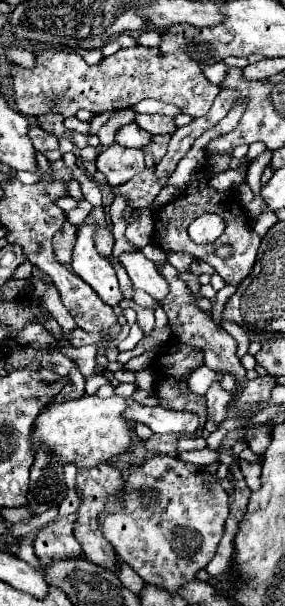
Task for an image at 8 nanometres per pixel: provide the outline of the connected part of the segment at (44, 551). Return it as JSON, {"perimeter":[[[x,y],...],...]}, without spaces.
{"perimeter":[[[69,515],[57,517],[57,521],[51,521],[41,527],[41,531],[33,541],[35,555],[41,559],[41,563],[51,563],[53,559],[83,557],[83,549],[73,537],[73,525],[75,515]]]}

